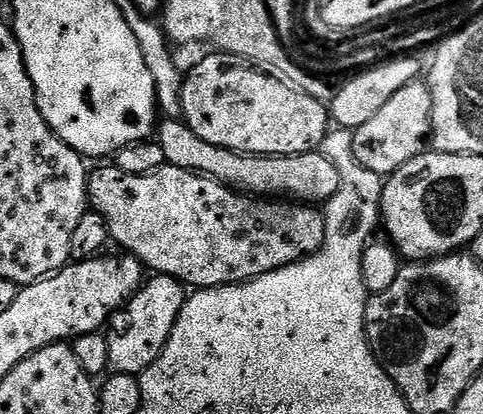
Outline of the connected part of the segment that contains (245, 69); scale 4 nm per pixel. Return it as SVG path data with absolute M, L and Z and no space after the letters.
M213 50L210 53L210 56L203 57L190 72L186 71L181 82L183 122L192 132L199 134L199 138L203 138L203 142L211 142L211 146L223 146L232 152L245 152L248 156L298 156L299 154L316 152L320 149L321 144L325 141L326 132L330 131L331 128L331 112L322 101L295 90L291 85L284 84L277 77L268 76L265 72L261 72L258 68L238 60L235 56L230 56L227 52Z

